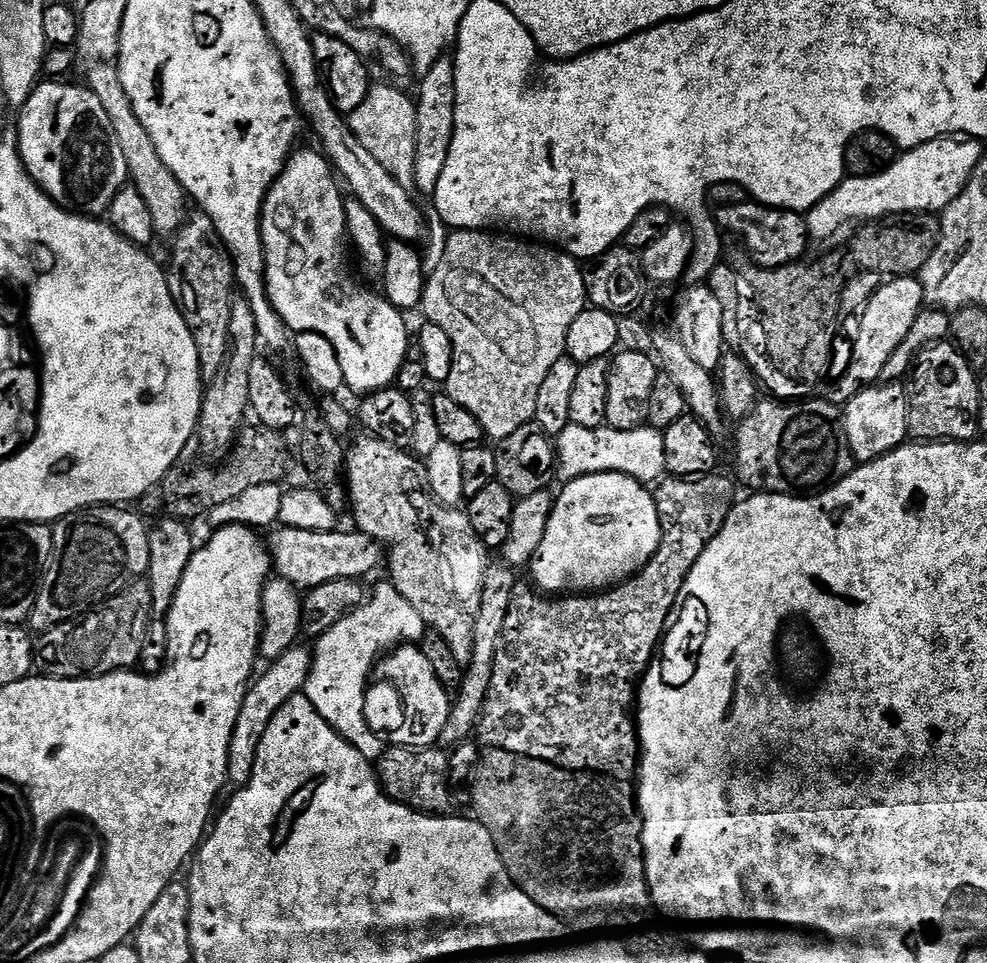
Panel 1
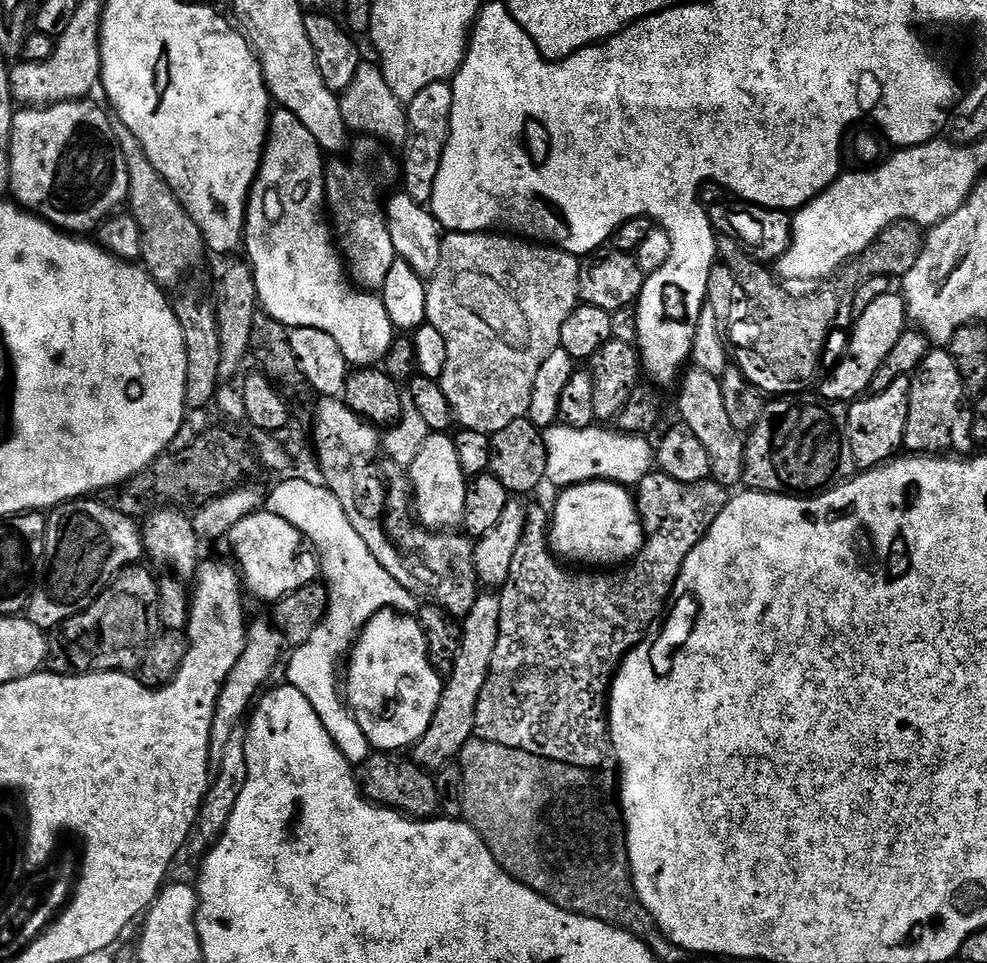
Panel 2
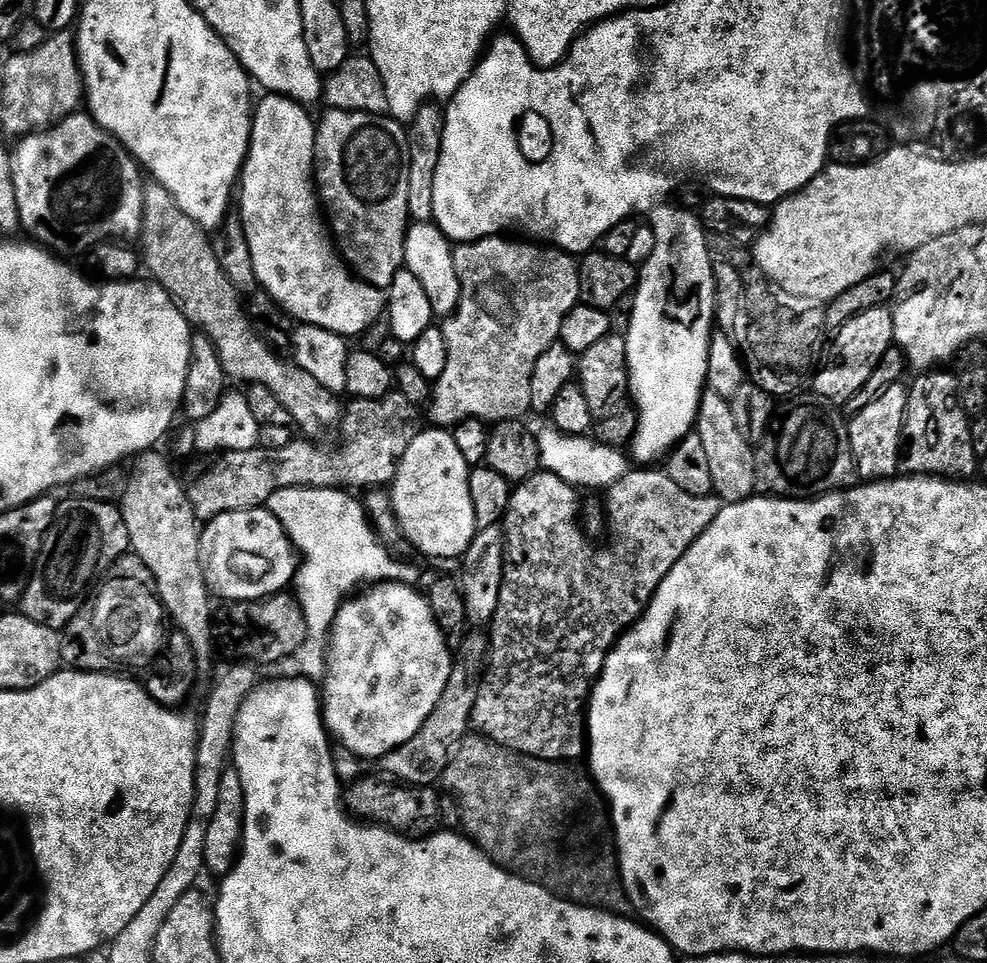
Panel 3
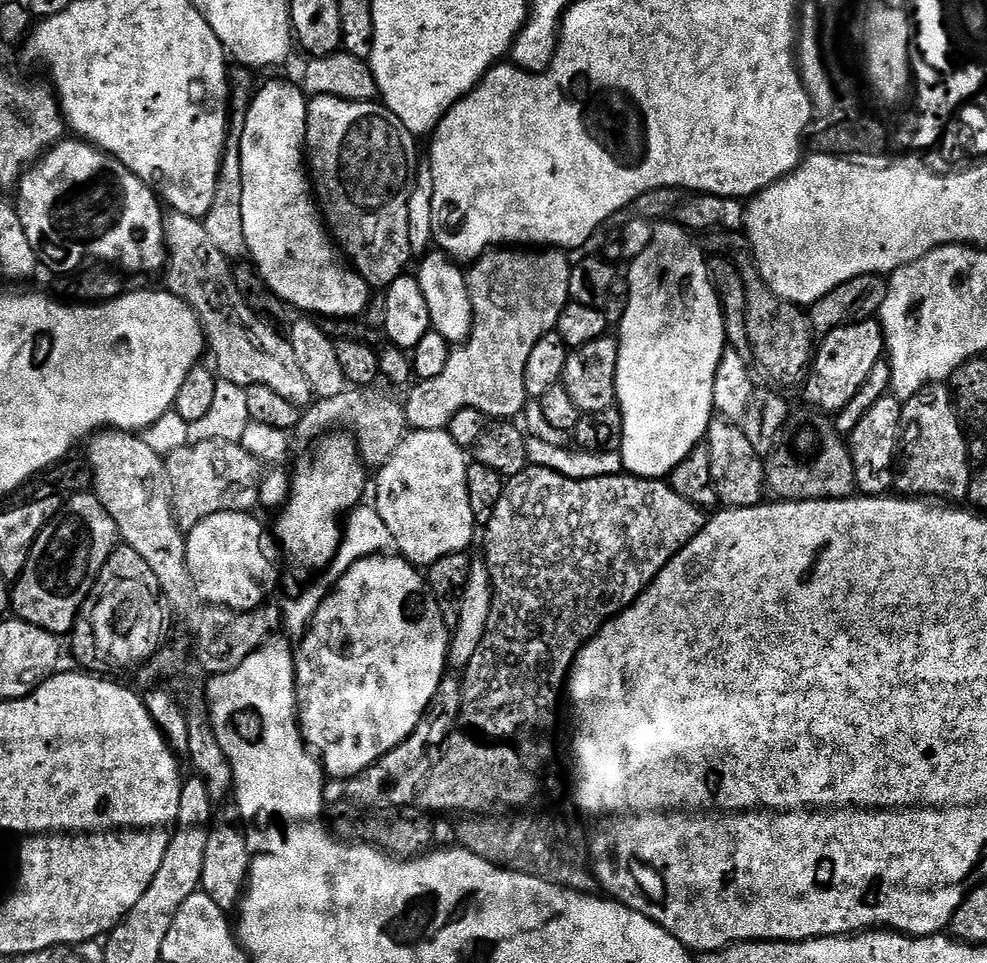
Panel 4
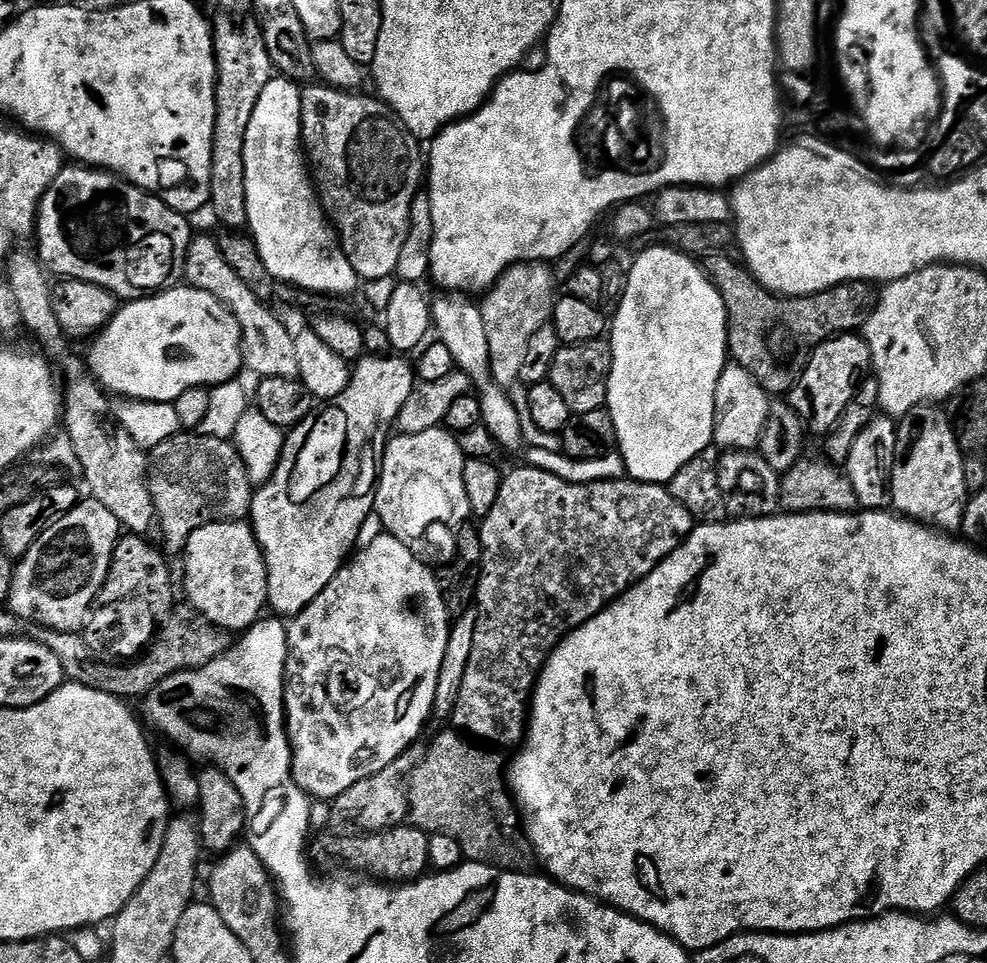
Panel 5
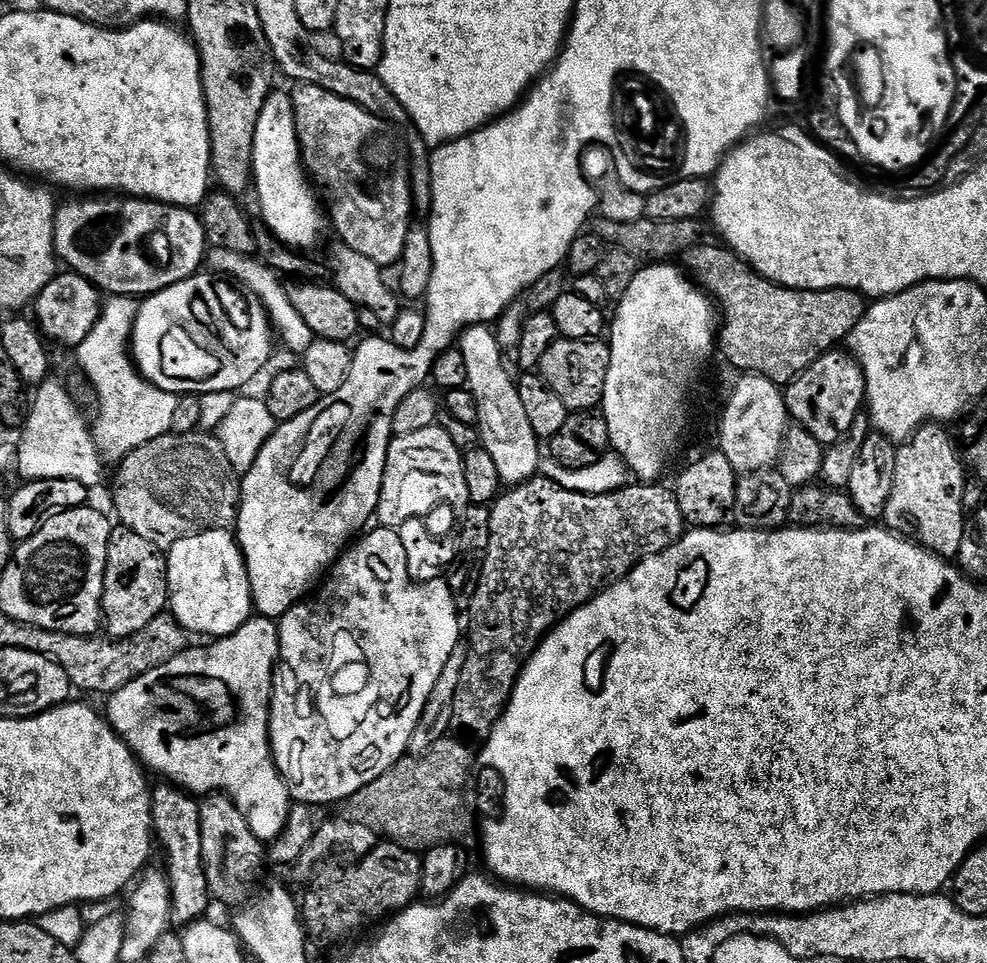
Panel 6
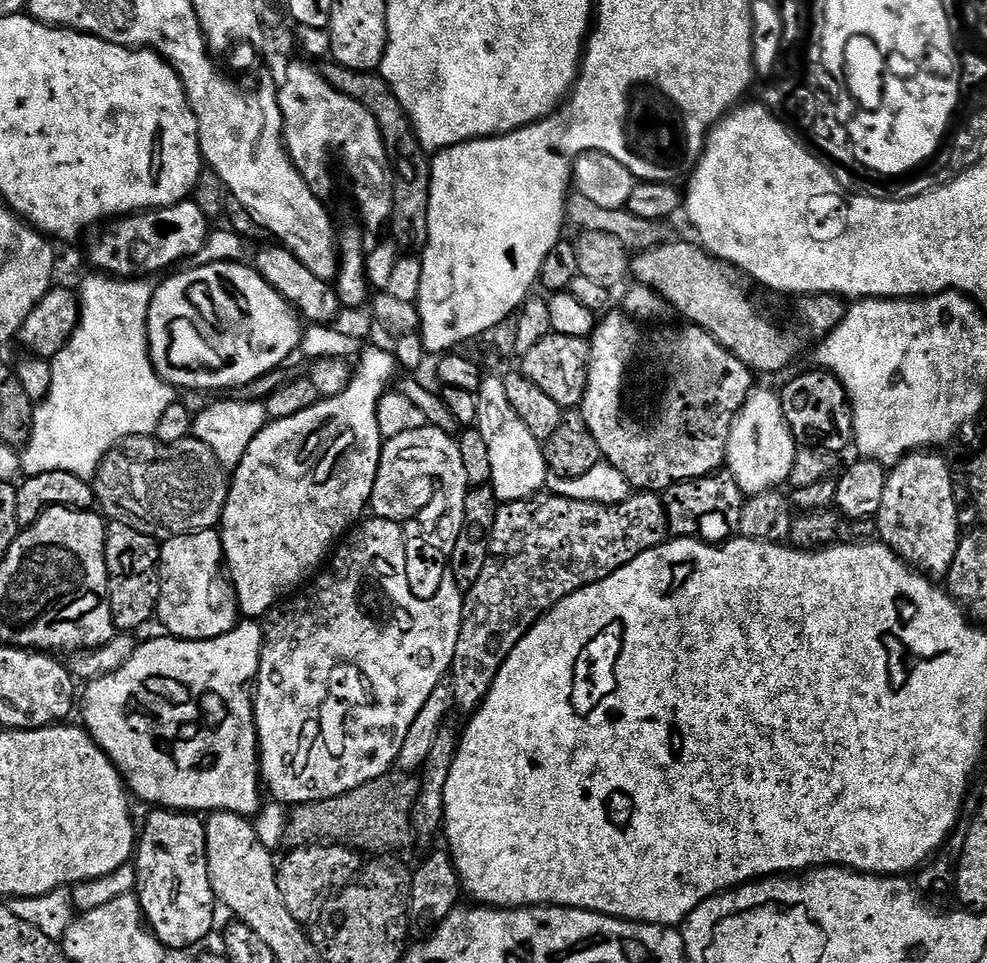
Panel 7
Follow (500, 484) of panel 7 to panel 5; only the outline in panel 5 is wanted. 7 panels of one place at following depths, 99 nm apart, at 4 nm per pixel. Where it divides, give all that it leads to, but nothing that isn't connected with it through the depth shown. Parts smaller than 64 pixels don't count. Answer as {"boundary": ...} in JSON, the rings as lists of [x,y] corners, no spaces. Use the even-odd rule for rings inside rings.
{"boundary":[[[440,294],[431,301],[432,323],[434,332],[439,343],[450,349],[450,354],[454,354],[456,366],[459,371],[467,376],[473,385],[476,384],[480,405],[482,406],[482,423],[490,434],[494,434],[496,441],[500,443],[501,449],[516,448],[524,440],[524,424],[522,412],[516,409],[516,404],[507,396],[505,389],[497,384],[492,378],[492,351],[490,342],[486,336],[486,322],[480,313],[480,304],[471,304],[469,297],[464,294]]]}

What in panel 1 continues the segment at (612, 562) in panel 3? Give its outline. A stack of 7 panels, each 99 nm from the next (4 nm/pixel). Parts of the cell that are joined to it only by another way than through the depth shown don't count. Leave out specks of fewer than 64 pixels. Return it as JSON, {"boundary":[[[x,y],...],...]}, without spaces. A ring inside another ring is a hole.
{"boundary":[[[709,474],[691,478],[687,476],[668,476],[655,485],[654,495],[664,537],[660,539],[658,550],[652,555],[648,565],[640,569],[635,576],[630,576],[627,580],[617,583],[607,590],[597,591],[595,594],[564,594],[559,598],[549,598],[536,590],[531,590],[532,592],[523,592],[523,590],[516,592],[510,602],[510,610],[506,614],[506,626],[500,635],[500,645],[496,651],[496,665],[492,667],[490,690],[486,694],[484,705],[480,711],[478,737],[480,736],[481,741],[479,740],[479,743],[481,745],[489,748],[510,750],[514,754],[522,754],[530,758],[538,758],[542,762],[550,762],[554,766],[569,768],[575,772],[603,774],[605,777],[615,778],[617,781],[628,780],[631,776],[633,779],[634,773],[638,768],[638,729],[634,719],[634,701],[638,696],[638,685],[648,665],[652,663],[657,655],[658,645],[661,643],[666,631],[666,625],[669,623],[670,617],[681,599],[684,592],[684,583],[694,566],[694,562],[702,554],[704,545],[720,533],[720,528],[724,525],[724,519],[732,511],[734,501],[737,499],[737,485],[731,479],[728,481],[726,477],[716,475]]]}

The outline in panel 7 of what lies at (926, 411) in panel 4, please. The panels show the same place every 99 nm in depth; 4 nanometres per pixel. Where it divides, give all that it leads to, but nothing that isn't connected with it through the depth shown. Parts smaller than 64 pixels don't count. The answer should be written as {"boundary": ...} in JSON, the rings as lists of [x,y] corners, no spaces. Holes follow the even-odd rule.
{"boundary":[[[932,450],[914,452],[905,456],[891,469],[886,491],[882,494],[882,506],[874,518],[874,528],[878,533],[879,543],[885,544],[909,568],[915,568],[917,572],[929,578],[944,578],[954,562],[954,554],[958,554],[962,529],[959,524],[960,506],[956,505],[954,500],[957,481],[949,461],[945,457],[943,460],[942,457],[935,456],[936,454]]]}

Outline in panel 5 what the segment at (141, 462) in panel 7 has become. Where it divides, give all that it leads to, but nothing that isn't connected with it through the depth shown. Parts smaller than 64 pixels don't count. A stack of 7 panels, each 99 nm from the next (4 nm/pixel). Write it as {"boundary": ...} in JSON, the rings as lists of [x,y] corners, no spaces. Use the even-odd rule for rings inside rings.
{"boundary":[[[184,430],[148,452],[148,490],[156,508],[158,532],[164,535],[165,553],[183,553],[190,534],[207,524],[220,524],[223,520],[243,521],[251,513],[254,483],[248,477],[239,450],[231,439],[201,436],[196,430]]]}

